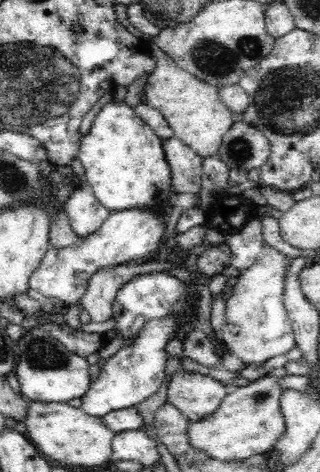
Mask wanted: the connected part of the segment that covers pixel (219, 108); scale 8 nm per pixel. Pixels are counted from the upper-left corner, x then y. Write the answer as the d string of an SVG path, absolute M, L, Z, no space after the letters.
M151 45L156 69L148 74L144 87L146 103L159 110L174 131L174 136L201 157L218 155L222 139L233 125L233 112L220 100L219 88L185 71L157 45Z

